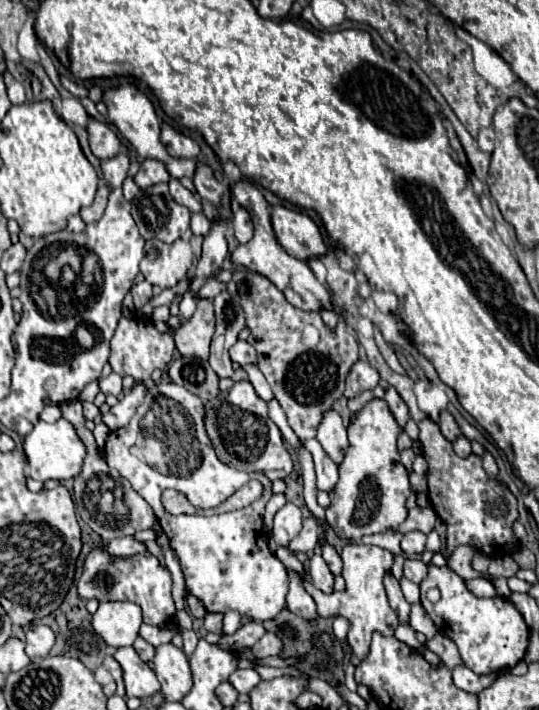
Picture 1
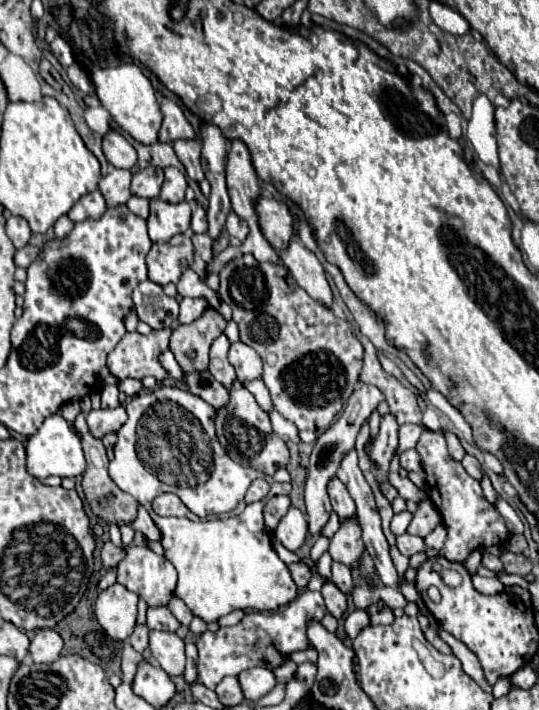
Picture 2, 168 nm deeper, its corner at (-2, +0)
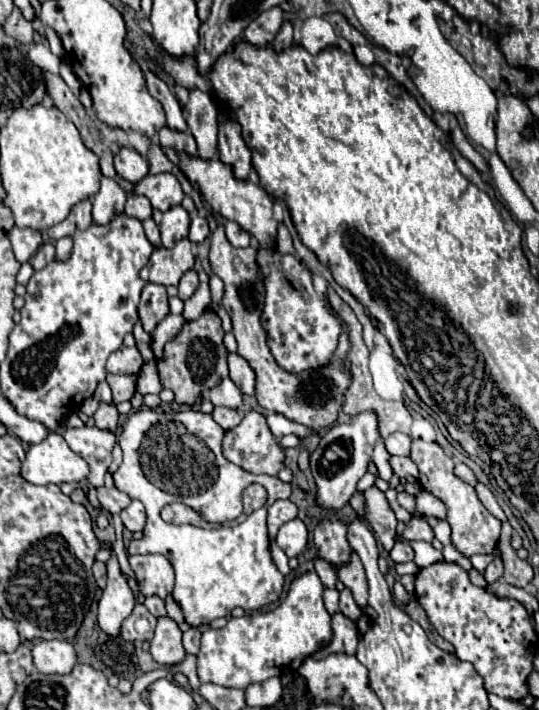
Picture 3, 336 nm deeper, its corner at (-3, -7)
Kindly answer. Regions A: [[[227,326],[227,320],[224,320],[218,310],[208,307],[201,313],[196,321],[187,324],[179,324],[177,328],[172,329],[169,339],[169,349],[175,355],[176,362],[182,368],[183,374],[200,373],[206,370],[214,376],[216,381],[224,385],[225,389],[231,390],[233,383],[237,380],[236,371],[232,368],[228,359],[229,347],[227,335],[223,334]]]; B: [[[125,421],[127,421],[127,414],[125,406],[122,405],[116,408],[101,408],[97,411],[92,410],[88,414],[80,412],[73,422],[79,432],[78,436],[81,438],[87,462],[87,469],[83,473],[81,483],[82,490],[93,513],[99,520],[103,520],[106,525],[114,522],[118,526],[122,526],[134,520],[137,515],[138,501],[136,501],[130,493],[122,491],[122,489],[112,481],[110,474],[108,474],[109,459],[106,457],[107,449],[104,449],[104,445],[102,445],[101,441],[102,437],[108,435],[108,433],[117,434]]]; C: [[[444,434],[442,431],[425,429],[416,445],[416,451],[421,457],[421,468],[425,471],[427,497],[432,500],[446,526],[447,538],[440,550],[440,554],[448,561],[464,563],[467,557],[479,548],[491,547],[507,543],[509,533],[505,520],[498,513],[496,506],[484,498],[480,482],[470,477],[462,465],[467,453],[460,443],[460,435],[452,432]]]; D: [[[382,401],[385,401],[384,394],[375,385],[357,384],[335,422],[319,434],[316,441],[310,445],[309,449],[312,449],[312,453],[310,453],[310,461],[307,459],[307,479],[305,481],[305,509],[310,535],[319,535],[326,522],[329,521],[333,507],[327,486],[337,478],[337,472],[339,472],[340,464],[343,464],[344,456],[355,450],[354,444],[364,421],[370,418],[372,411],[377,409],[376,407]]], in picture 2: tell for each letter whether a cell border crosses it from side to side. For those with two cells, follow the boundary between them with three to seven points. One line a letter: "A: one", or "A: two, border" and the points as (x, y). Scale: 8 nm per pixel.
A: two, border (222, 334), (211, 343), (208, 351), (209, 369)
B: two, border (86, 414), (87, 430), (100, 440)
C: two, border (445, 437), (449, 456), (453, 460), (461, 462)
D: one

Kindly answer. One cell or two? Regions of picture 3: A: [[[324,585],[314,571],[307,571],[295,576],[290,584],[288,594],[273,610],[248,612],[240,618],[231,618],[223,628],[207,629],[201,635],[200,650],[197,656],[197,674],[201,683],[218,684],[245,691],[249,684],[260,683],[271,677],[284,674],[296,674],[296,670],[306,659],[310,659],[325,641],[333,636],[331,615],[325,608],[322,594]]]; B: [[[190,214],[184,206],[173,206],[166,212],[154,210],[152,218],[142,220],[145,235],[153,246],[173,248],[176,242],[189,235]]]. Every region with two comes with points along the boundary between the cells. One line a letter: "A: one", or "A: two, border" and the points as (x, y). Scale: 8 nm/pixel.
A: one
B: two, border (152, 218), (158, 228), (160, 244), (162, 246)

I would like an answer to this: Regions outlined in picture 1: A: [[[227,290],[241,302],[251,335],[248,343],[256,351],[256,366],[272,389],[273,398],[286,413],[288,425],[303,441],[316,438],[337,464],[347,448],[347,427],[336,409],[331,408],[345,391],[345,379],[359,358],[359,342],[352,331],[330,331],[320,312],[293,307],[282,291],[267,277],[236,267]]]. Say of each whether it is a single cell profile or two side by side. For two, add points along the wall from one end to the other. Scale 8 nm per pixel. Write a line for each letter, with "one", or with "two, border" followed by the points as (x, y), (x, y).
A: two, border (330, 408), (326, 408), (321, 413), (317, 422), (315, 437)

